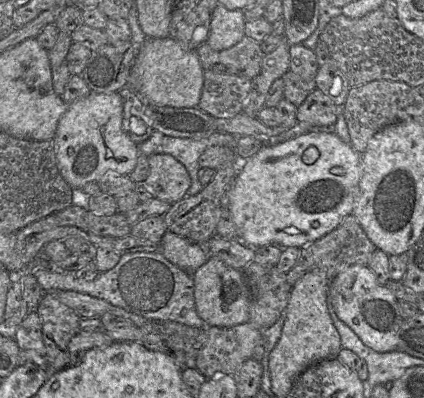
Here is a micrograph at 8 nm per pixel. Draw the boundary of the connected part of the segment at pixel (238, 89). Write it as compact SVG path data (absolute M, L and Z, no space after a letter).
M204 70L204 82L197 108L213 118L232 118L243 112L252 79Z

